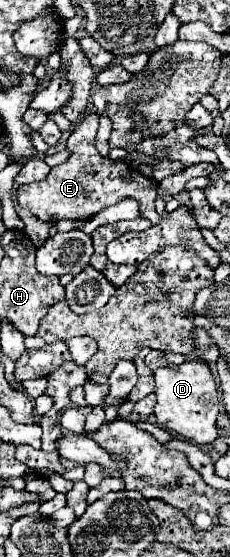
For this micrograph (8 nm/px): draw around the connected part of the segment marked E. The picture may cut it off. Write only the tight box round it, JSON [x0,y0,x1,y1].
[16,111,158,223]

